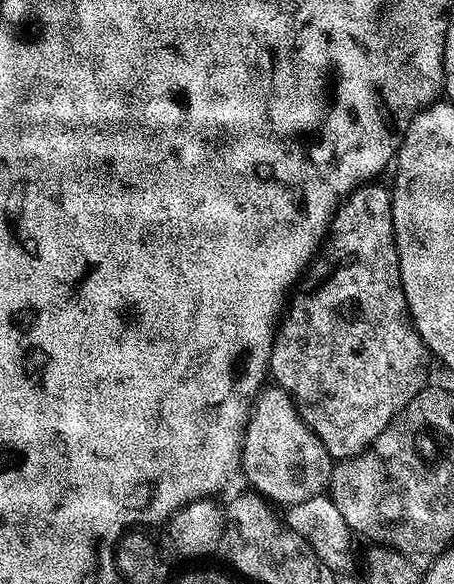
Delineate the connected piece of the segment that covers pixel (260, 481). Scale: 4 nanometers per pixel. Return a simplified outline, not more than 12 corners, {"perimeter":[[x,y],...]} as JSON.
{"perimeter":[[264,388],[241,454],[282,507],[328,488],[332,464],[291,398]]}

